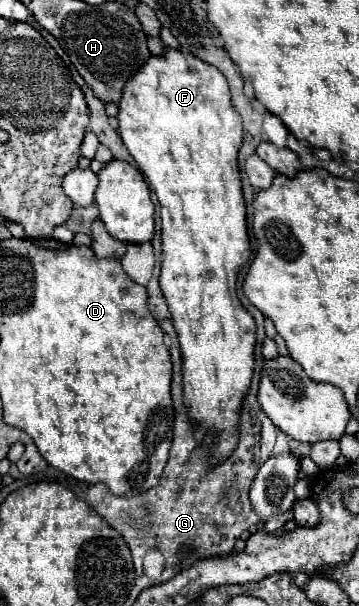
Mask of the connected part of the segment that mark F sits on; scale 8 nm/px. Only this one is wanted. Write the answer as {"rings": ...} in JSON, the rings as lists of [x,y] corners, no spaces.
{"rings":[[[166,46],[162,56],[150,56],[126,82],[118,104],[118,122],[122,142],[162,206],[160,288],[170,306],[172,322],[180,340],[184,362],[184,402],[192,410],[190,418],[194,418],[196,424],[216,428],[214,440],[218,446],[212,462],[222,462],[222,458],[226,458],[238,442],[238,406],[250,386],[256,342],[254,318],[236,296],[238,270],[250,256],[246,206],[236,158],[242,144],[242,118],[232,108],[228,82],[216,66]]]}

